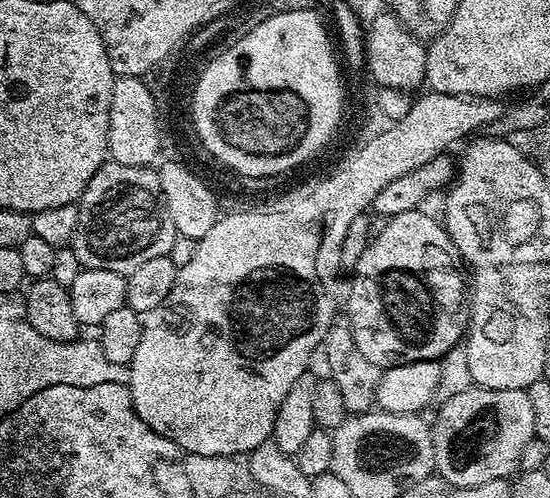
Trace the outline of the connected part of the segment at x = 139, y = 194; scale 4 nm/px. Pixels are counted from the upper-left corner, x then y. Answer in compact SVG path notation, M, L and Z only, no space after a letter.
M109 159L80 195L78 230L70 246L78 254L81 268L127 274L150 258L168 255L176 238L176 227L164 205L159 171L152 166L126 166Z

